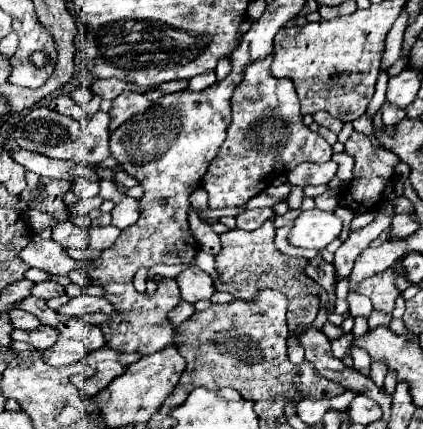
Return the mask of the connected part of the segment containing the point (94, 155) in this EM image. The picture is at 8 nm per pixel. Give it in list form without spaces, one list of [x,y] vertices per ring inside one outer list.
[[[97,111],[95,117],[89,121],[89,125],[83,129],[83,135],[77,139],[77,163],[87,165],[99,165],[105,161],[109,153],[109,115],[103,111]]]

